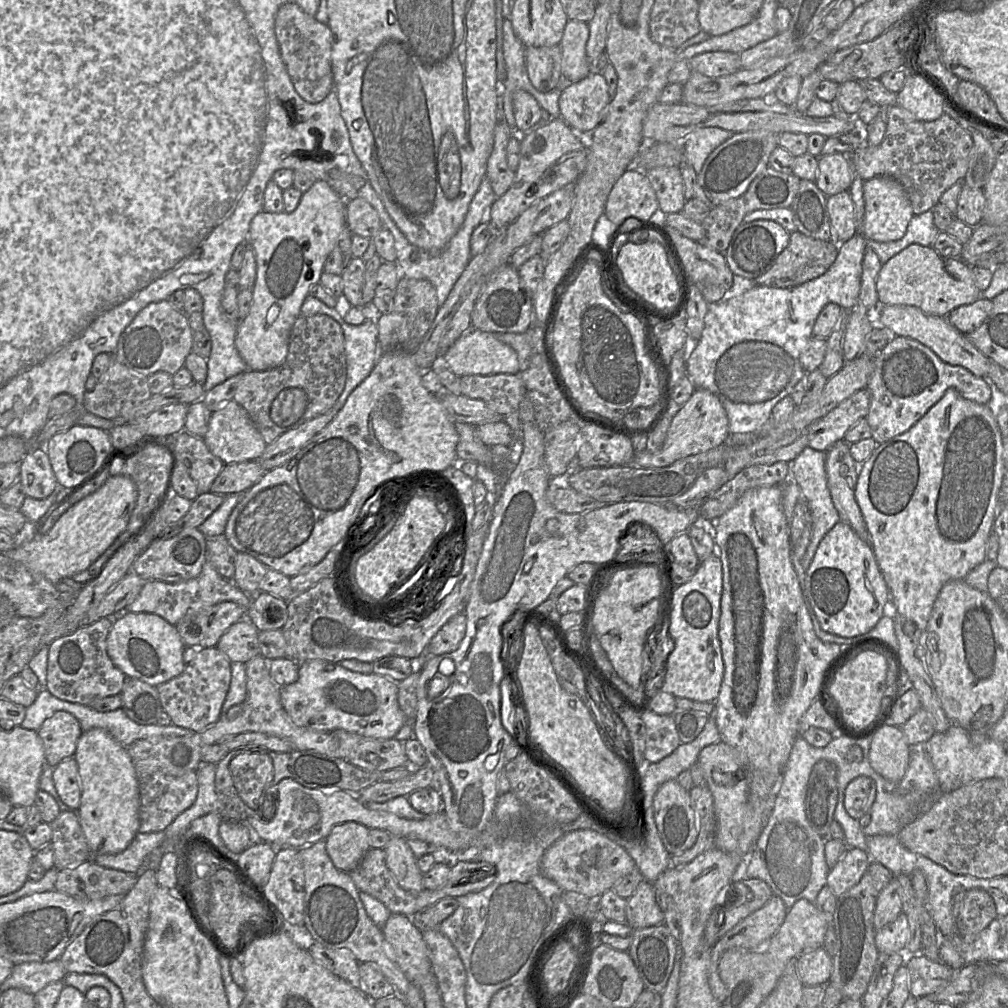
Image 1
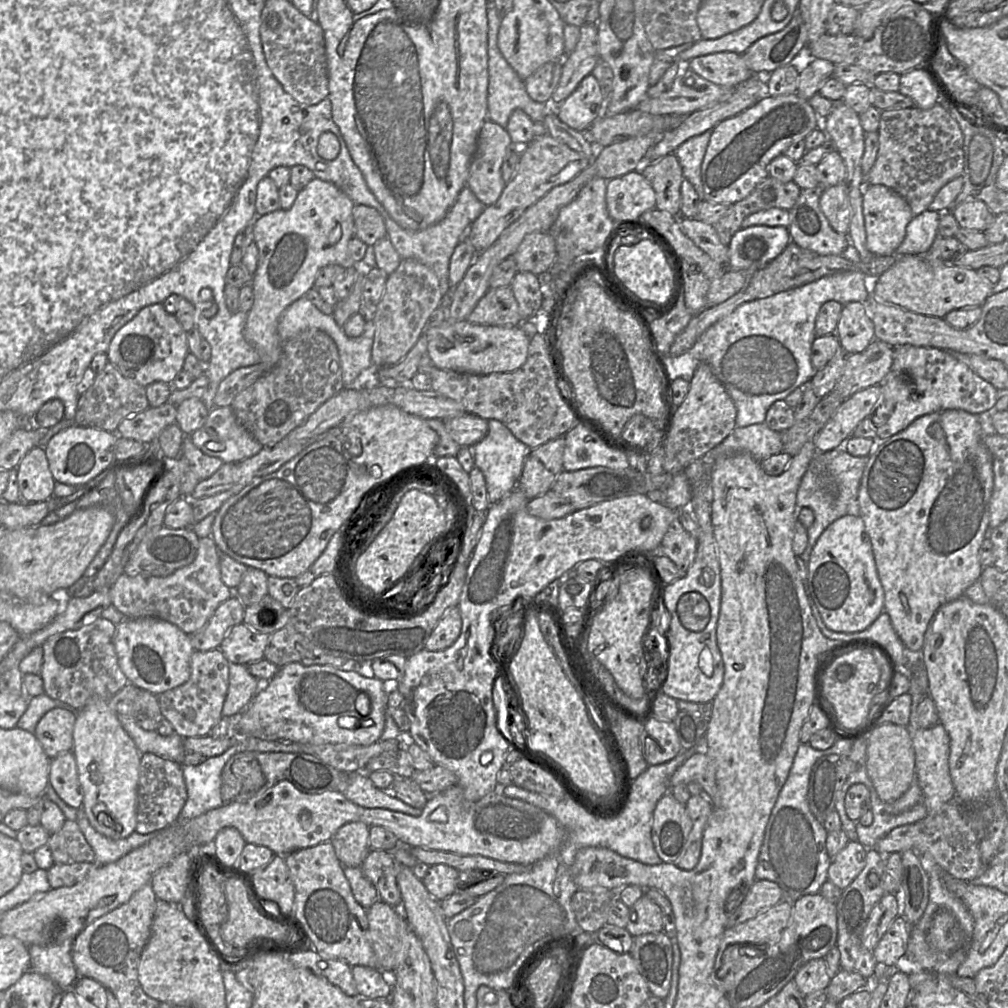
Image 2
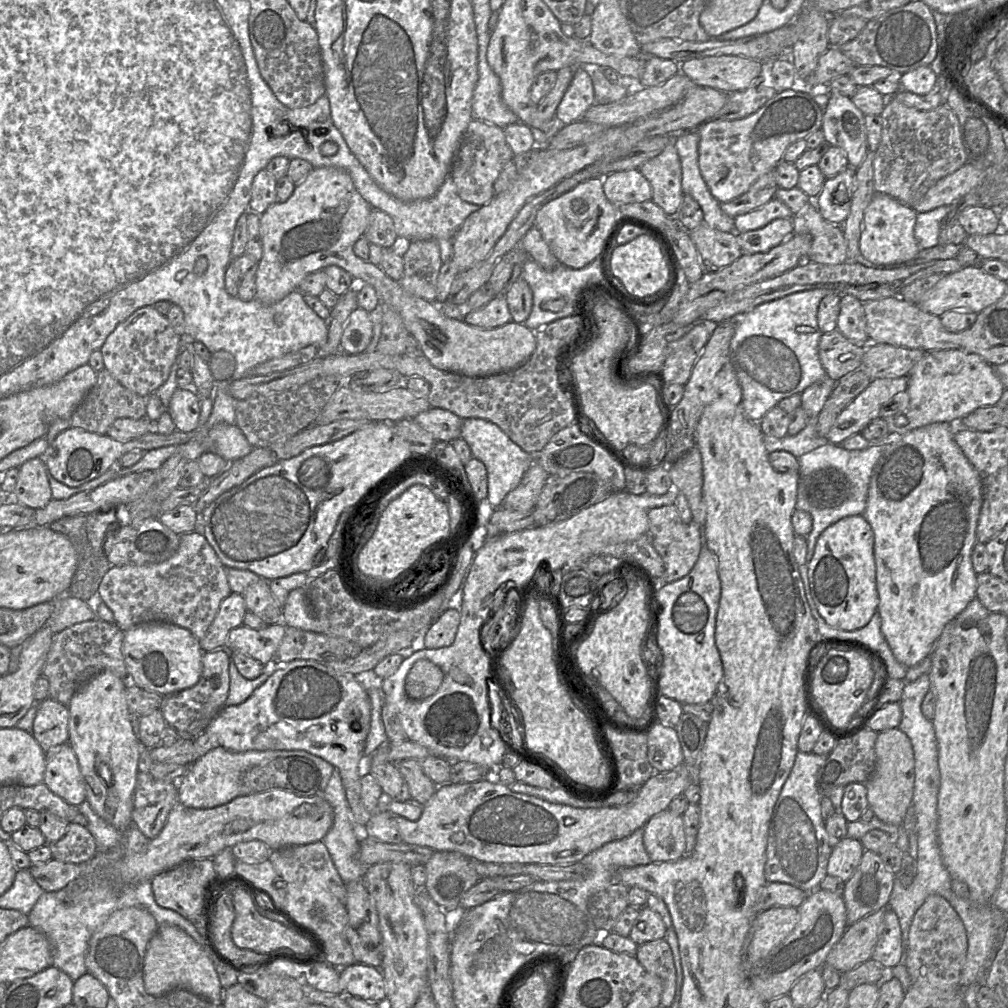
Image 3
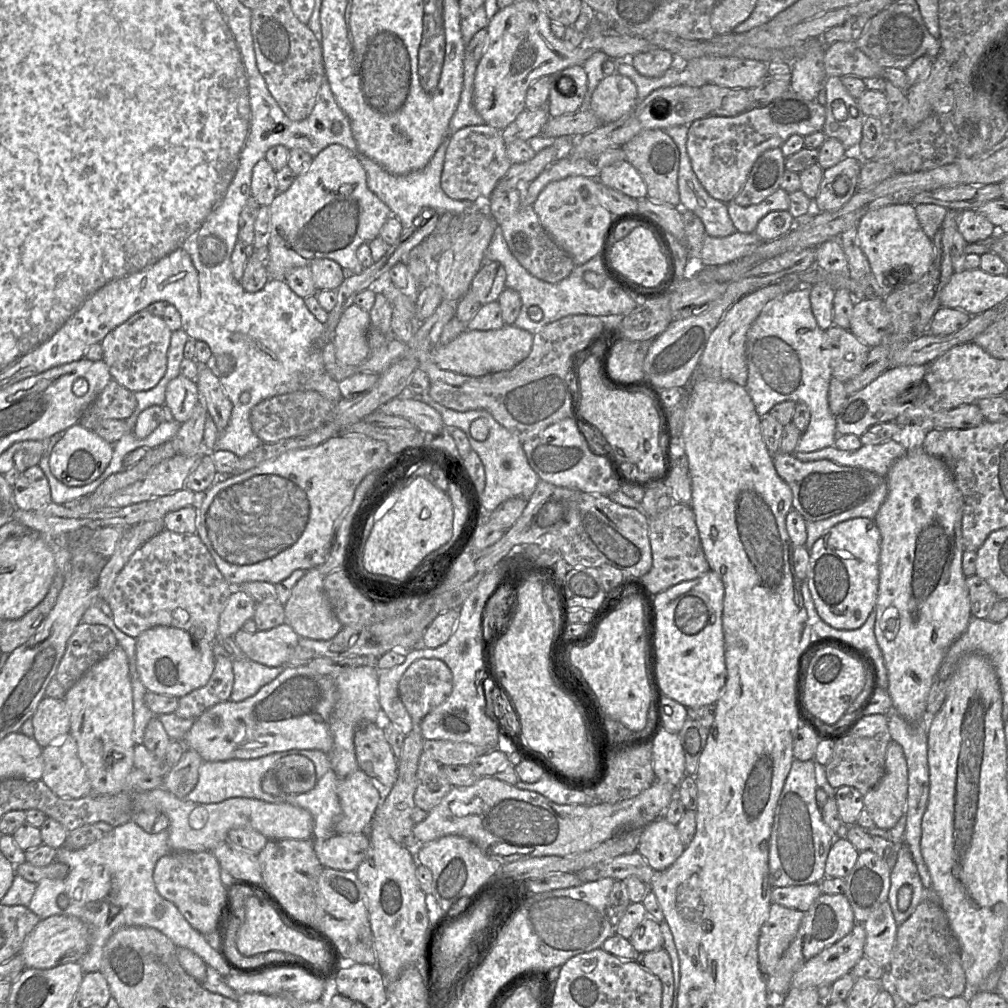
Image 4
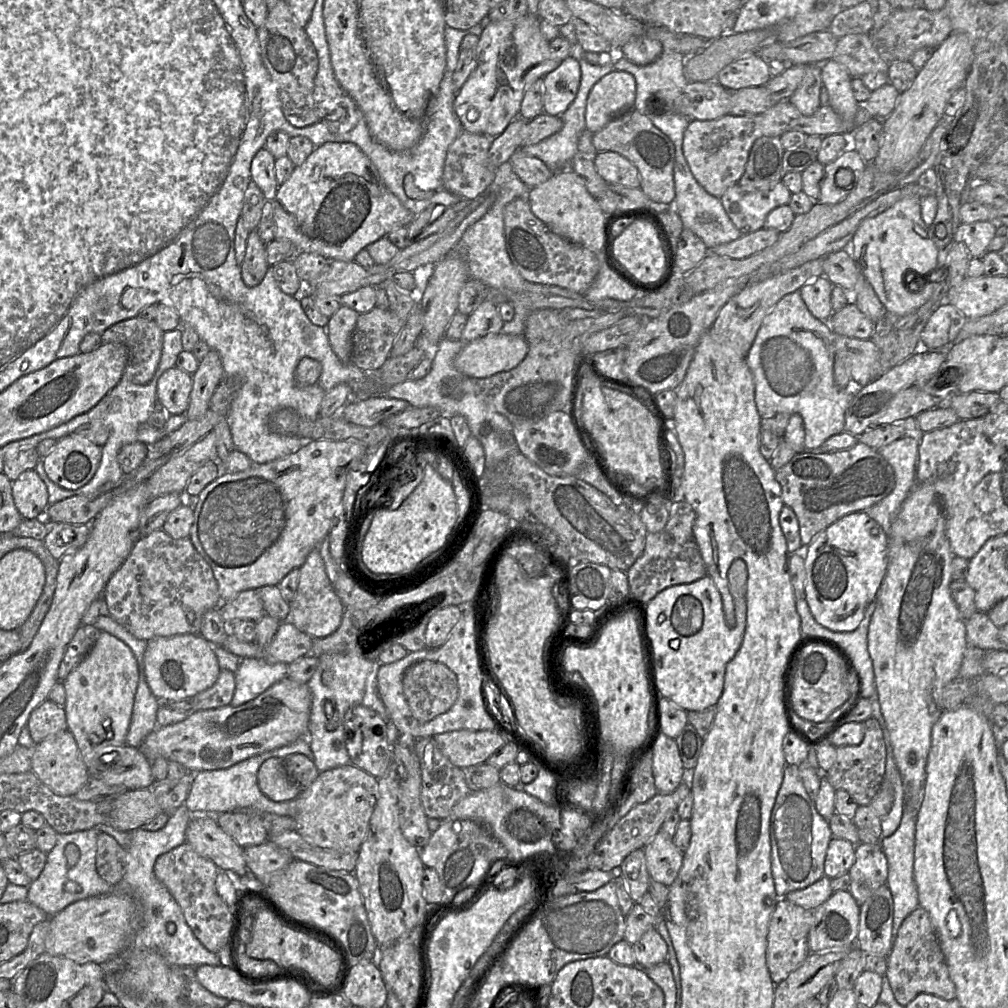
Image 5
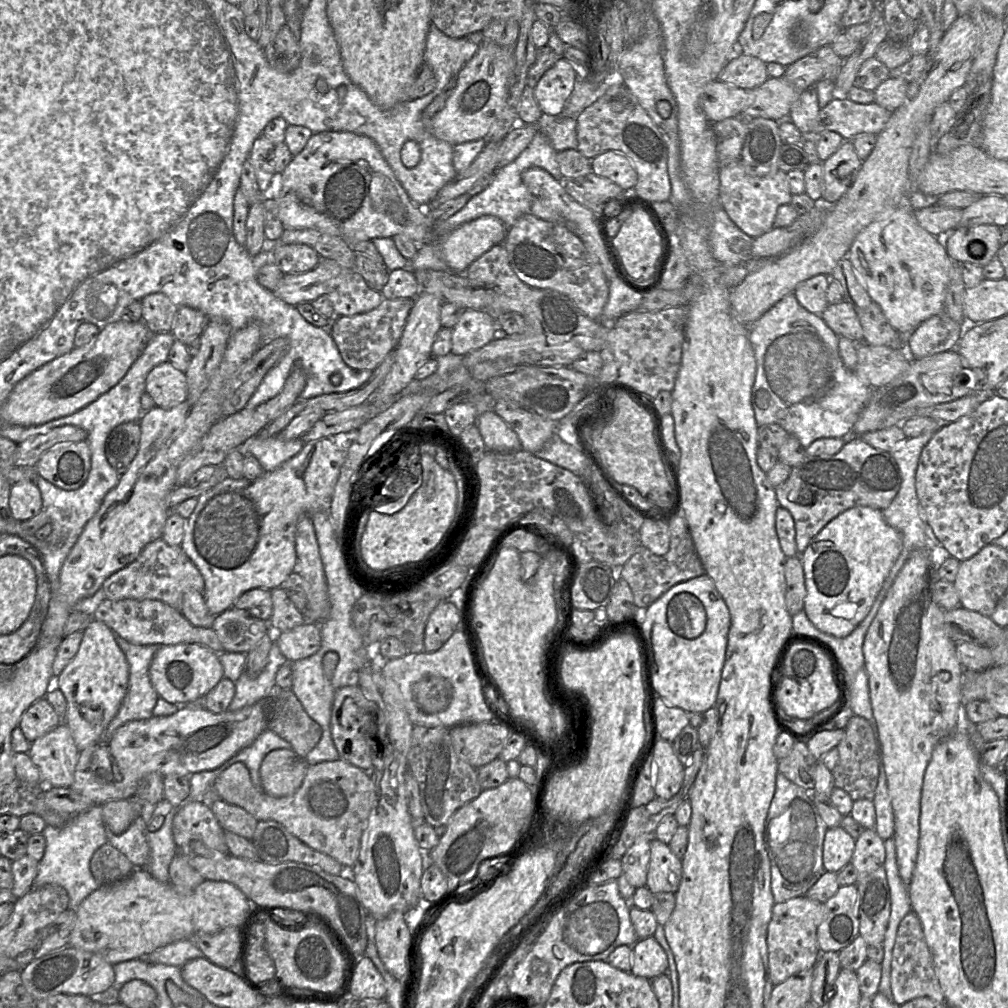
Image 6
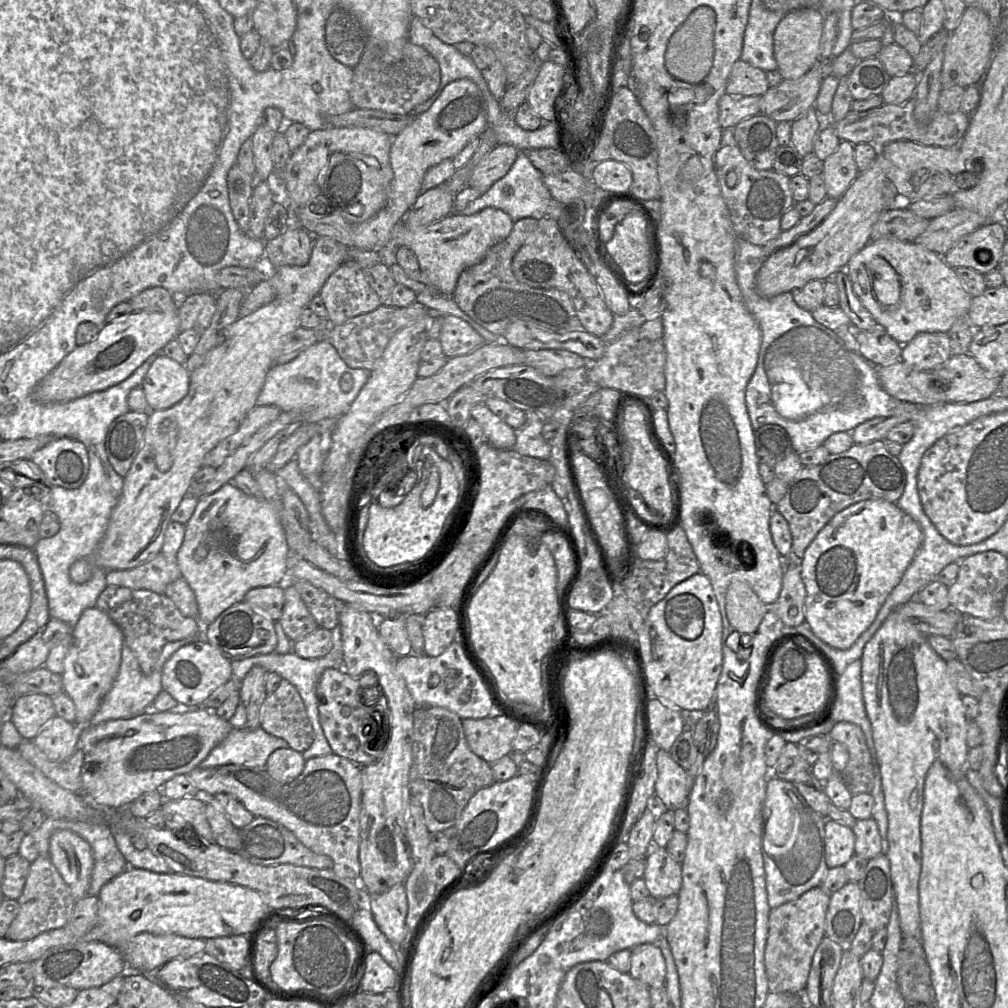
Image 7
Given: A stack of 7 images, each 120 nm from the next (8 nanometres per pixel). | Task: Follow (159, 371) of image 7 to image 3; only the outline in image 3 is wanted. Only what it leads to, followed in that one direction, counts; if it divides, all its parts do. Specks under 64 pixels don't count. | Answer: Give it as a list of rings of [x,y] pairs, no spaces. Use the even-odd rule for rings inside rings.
[[[178,387],[167,409],[175,423],[176,430],[189,432],[199,426],[200,396],[193,387]]]

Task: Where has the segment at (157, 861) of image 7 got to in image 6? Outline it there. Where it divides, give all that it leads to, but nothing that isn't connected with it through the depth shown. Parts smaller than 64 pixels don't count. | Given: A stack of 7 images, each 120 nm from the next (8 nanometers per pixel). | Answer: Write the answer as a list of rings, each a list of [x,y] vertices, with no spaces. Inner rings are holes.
[[[141,816],[121,835],[114,834],[106,825],[108,842],[123,853],[133,866],[145,868],[150,858],[150,847],[147,841],[147,824]]]

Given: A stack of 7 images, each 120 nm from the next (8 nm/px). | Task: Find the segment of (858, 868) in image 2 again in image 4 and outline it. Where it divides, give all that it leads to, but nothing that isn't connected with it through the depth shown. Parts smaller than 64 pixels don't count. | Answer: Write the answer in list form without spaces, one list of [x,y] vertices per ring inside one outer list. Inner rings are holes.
[[[837,836],[826,861],[825,877],[846,878],[856,864],[859,854],[845,836]]]

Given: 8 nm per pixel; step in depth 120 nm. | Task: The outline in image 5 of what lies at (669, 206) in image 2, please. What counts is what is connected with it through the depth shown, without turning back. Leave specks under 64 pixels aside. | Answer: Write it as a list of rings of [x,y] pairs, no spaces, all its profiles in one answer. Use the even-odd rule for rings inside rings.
[[[635,109],[614,118],[600,131],[592,134],[596,152],[613,151],[634,165],[640,176],[640,189],[654,202],[673,206],[675,189],[673,169],[675,147],[667,135]]]

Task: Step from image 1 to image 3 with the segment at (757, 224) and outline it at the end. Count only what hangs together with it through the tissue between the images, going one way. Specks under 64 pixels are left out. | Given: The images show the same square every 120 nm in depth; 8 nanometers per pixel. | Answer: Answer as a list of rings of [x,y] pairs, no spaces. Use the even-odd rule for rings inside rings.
[[[778,218],[760,229],[737,233],[737,241],[742,254],[755,254],[769,251],[792,233],[792,218]]]

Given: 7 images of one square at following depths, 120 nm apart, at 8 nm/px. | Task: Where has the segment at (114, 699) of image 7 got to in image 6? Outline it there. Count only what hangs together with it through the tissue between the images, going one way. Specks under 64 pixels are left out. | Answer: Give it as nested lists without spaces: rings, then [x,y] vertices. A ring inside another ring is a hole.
[[[114,633],[114,637],[129,665],[129,685],[118,713],[104,732],[104,742],[106,742],[119,727],[130,721],[145,720],[153,716],[170,716],[176,713],[180,708],[179,705],[169,703],[159,697],[151,683],[149,673],[150,664],[161,645],[136,645],[128,642],[116,633]]]

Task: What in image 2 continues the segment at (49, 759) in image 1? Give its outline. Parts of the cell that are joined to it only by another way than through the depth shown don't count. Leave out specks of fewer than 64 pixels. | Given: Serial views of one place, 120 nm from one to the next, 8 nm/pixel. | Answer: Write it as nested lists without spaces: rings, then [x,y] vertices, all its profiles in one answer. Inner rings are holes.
[[[52,708],[37,723],[34,735],[46,755],[53,759],[72,751],[76,714],[64,708]]]

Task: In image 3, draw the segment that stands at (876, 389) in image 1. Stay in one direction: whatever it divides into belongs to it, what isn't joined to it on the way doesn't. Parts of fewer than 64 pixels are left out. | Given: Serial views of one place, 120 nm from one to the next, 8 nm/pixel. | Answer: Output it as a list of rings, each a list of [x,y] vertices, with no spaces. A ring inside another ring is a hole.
[[[957,349],[926,352],[923,358],[910,370],[907,377],[907,389],[895,394],[881,411],[880,418],[887,423],[893,437],[900,437],[914,429],[936,422],[957,423],[980,407],[996,405],[1005,390],[993,365],[977,354]]]

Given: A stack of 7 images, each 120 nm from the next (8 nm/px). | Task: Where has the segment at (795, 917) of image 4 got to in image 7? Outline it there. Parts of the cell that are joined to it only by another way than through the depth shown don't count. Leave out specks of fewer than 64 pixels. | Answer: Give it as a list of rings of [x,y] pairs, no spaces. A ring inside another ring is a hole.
[[[815,887],[798,899],[770,910],[764,952],[769,992],[804,994],[813,955],[826,936],[825,920],[830,896],[821,887]]]

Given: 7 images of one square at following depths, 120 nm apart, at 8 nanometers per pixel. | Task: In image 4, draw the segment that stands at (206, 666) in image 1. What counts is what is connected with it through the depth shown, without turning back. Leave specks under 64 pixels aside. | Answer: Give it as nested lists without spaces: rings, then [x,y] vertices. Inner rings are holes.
[[[215,656],[215,667],[207,684],[179,698],[174,712],[184,719],[195,720],[209,708],[230,700],[234,684],[233,660]]]

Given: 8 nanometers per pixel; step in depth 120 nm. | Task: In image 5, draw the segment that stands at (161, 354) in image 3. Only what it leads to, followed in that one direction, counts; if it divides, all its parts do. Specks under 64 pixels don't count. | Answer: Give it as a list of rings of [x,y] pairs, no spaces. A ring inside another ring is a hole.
[[[135,316],[108,327],[101,334],[102,343],[118,342],[127,347],[128,360],[122,378],[138,385],[147,384],[153,377],[159,364],[163,346],[164,331],[154,320]]]

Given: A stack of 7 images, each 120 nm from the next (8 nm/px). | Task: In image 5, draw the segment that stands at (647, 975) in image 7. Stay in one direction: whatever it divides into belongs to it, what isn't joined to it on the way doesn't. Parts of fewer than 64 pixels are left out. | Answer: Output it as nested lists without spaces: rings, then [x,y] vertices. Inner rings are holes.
[[[655,928],[646,931],[632,947],[636,965],[643,969],[667,961],[667,944]]]

